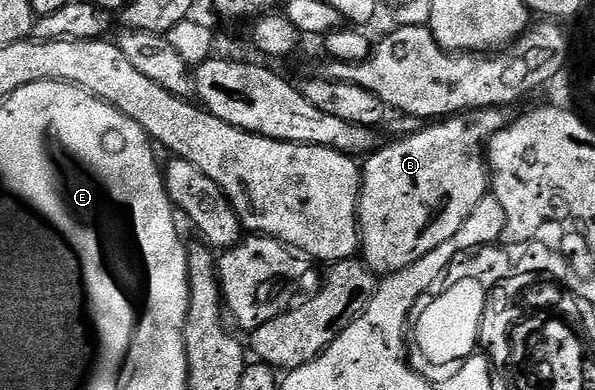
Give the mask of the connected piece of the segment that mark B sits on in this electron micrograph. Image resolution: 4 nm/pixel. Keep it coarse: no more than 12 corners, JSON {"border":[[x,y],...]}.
{"border":[[486,107],[364,160],[360,258],[378,276],[451,241],[490,194]]}

